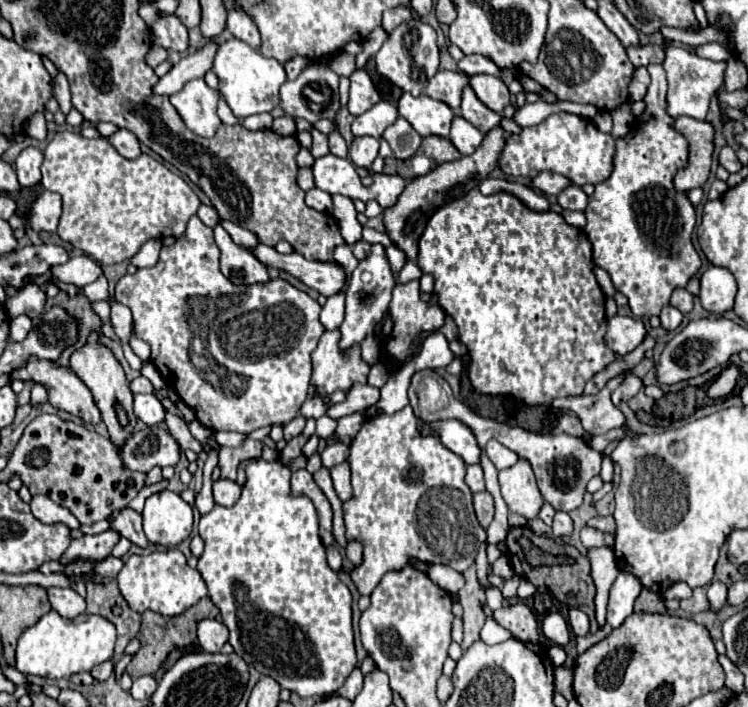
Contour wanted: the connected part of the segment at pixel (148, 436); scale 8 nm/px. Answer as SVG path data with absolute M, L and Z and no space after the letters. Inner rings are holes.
M159 425L135 431L121 447L119 455L123 467L129 471L151 471L155 465L177 465L181 447L177 441Z

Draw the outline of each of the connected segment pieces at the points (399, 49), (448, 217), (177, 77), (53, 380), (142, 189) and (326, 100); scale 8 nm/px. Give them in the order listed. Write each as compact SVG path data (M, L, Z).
M411 19L403 25L399 25L395 31L389 33L387 41L375 55L375 63L377 63L377 71L383 77L391 79L397 87L411 93L413 97L419 97L425 91L427 81L437 73L437 67L439 67L437 35L433 31L433 27L421 23L419 19Z
M471 189L467 195L453 199L445 205L441 205L427 221L427 227L419 239L419 257L417 257L417 267L423 273L433 275L435 279L435 295L439 307L455 321L457 325L457 339L467 345L469 349L469 381L477 393L483 395L513 395L515 399L523 401L529 407L535 405L549 405L555 397L567 397L567 395L581 395L585 383L599 371L607 369L617 355L605 345L605 331L607 331L607 319L605 319L605 295L597 283L597 277L593 273L595 263L593 263L593 247L591 241L587 239L585 231L569 225L559 213L545 211L537 213L529 209L523 201L519 201L511 193L493 193L493 195L483 195L479 189Z
M211 39L193 55L183 57L177 65L173 65L173 69L165 77L161 77L153 85L153 95L167 95L169 97L169 95L181 91L187 81L197 79L197 77L205 77L205 73L213 67L213 59L215 59L217 49L219 49L219 45Z
M31 355L23 367L19 367L19 369L15 369L15 371L9 373L9 381L15 381L15 379L43 385L43 387L47 389L47 393L49 393L49 403L51 403L55 409L67 411L67 413L71 413L71 415L77 415L77 417L81 417L85 423L91 423L91 425L101 423L101 411L97 409L91 391L87 389L87 385L85 385L71 369L61 367L61 365L57 365L55 361L37 359L37 357Z
M59 131L43 153L43 179L41 185L63 197L63 215L57 233L63 241L85 251L91 259L101 265L129 261L149 239L161 237L181 237L189 217L197 213L201 205L193 189L175 173L171 173L163 163L149 155L141 155L135 161L125 159L107 139L85 139L73 131Z
M313 63L295 81L281 87L283 111L291 117L303 117L309 123L321 117L333 119L339 111L339 75L329 67Z

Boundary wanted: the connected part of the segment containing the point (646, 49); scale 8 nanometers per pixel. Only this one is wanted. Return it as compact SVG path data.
M655 44L640 45L640 47L626 48L627 55L635 67L645 66L650 63L663 63L665 59L664 50Z

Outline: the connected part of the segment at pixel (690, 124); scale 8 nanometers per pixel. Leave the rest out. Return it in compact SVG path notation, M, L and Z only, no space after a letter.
M677 117L675 129L679 129L679 133L689 141L689 167L675 175L675 189L691 191L693 187L703 187L711 171L715 127L709 121Z

